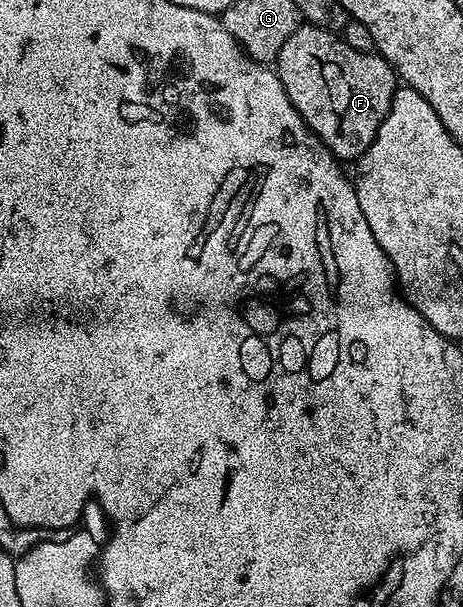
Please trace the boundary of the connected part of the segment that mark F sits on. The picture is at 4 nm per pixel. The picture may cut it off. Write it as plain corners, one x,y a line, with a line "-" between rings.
308,24
287,36
287,44
279,48
275,69
309,131
345,164
356,163
371,148
399,85
396,70
380,54
356,51
334,31

